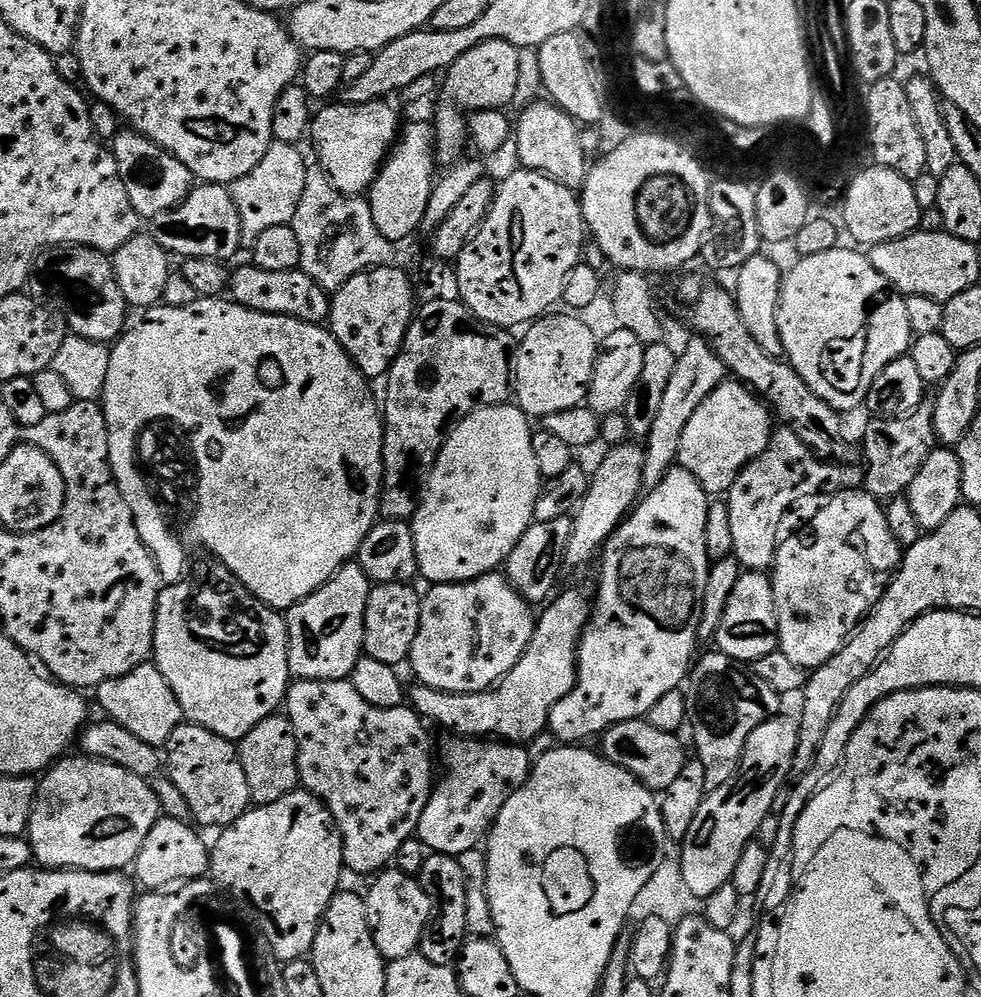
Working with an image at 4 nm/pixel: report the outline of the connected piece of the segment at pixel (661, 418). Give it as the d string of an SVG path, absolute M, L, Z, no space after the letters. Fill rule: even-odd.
M700 336L694 338L677 359L674 373L670 376L670 383L662 396L661 408L654 418L654 425L644 444L647 461L657 462L662 470L675 463L679 455L682 430L693 416L694 410L719 384L724 382L728 374L724 363L717 358L716 352L709 346L707 340Z

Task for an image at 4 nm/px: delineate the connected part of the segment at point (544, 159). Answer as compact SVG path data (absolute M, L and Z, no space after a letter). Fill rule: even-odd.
M539 100L523 109L514 126L514 148L527 171L541 172L560 185L578 192L584 186L588 161L578 131L579 125L571 116L548 100Z

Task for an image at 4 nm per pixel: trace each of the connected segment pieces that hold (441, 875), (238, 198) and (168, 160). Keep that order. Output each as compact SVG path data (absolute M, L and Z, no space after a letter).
M439 854L425 855L424 865L418 871L420 885L434 905L434 919L424 929L420 939L419 955L425 956L435 964L451 965L459 957L460 949L469 935L467 928L467 894L468 884L462 868L455 856Z
M273 142L266 150L262 162L258 162L258 166L250 170L250 174L238 178L230 185L234 206L238 206L240 234L245 245L252 245L258 234L271 230L273 226L292 223L295 210L302 199L310 165L308 160L304 161L300 150L295 144Z
M127 131L120 132L113 138L110 151L116 160L118 174L122 174L122 182L126 182L130 206L134 206L134 210L142 218L151 218L166 214L166 210L174 210L193 190L194 177L191 170L141 132Z

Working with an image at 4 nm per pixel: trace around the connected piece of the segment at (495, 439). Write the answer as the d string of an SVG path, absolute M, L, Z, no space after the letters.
M512 402L495 404L492 408L480 408L474 414L470 414L466 419L460 421L455 428L449 431L442 450L436 455L436 460L431 468L427 469L428 489L424 492L424 497L420 500L420 505L415 505L414 515L410 521L414 542L416 543L416 566L421 577L425 576L429 585L438 584L465 584L468 580L476 580L480 576L487 576L495 573L496 568L507 561L508 556L514 550L514 546L526 534L536 520L536 501L540 499L542 491L542 477L540 471L530 459L530 437L534 431L530 426L529 416L522 409Z

